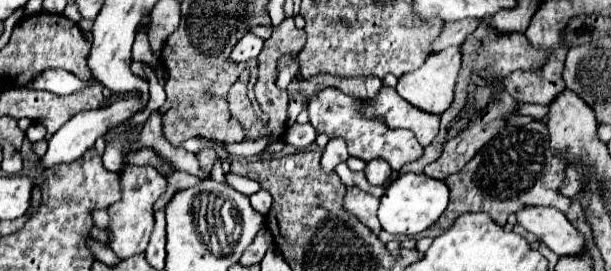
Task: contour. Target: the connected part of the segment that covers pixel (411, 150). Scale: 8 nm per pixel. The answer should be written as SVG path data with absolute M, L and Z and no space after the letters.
M330 86L324 92L320 92L316 98L312 98L306 110L310 114L310 124L318 134L346 140L350 156L356 156L364 162L370 162L374 158L384 158L386 162L390 162L392 170L396 172L404 164L418 160L424 148L420 146L420 142L416 142L416 136L410 130L392 130L384 126L384 118L364 118L364 102L368 100L348 96L342 90L336 90Z

